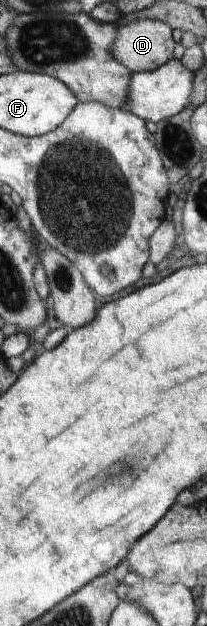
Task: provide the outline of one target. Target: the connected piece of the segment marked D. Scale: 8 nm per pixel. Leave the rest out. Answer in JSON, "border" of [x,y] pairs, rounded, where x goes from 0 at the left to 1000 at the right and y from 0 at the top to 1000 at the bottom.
{"border":[[[705,30],[565,42],[546,88],[638,117],[744,113],[836,94],[841,69],[821,42]]]}

